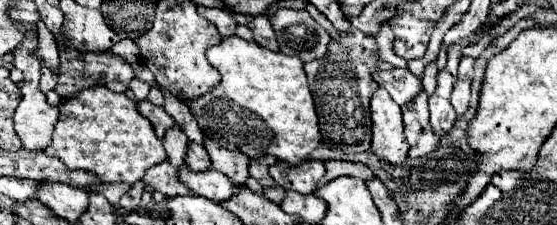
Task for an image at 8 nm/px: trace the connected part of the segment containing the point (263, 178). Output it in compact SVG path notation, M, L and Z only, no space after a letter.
M265 156L265 158L261 158L261 160L251 160L251 164L249 164L251 176L253 176L263 188L273 188L273 186L277 186L277 184L273 182L273 178L269 178L269 166L271 166L273 162L277 162L277 160Z

